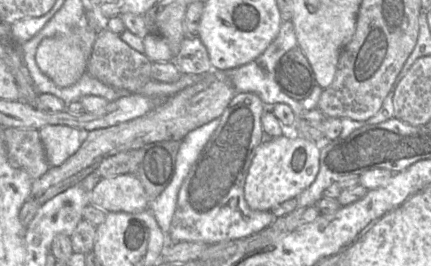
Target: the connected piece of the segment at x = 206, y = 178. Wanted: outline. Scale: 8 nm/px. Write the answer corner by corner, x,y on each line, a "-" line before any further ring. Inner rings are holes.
237,92
219,117
219,124
200,152
184,179
177,198
175,212
168,232
172,242
201,242
217,244
232,239
246,238
269,227
276,219
271,211
251,209
244,196
245,181
256,148
264,141
261,117
265,103
251,92

